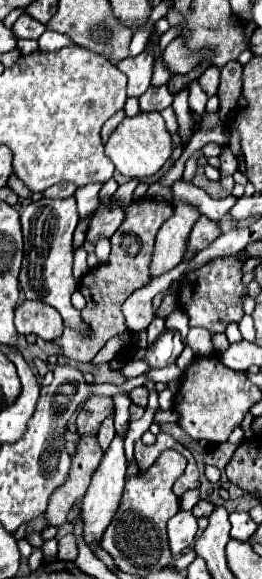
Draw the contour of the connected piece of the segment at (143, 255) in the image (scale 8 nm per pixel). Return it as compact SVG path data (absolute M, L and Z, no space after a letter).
M137 199L137 201L131 201L129 205L125 205L123 213L125 213L125 219L123 219L121 227L115 231L115 235L111 237L109 263L89 271L79 283L79 291L87 299L87 305L81 311L81 315L83 315L85 323L89 323L93 337L83 339L77 331L65 327L63 335L55 341L63 349L65 357L69 357L69 359L91 361L97 355L97 351L107 343L107 339L111 339L113 335L123 333L127 329L123 313L121 313L121 305L135 289L149 283L149 261L151 261L151 253L153 253L155 235L157 235L159 227L173 215L173 205L165 203L165 201L155 201L155 199Z

